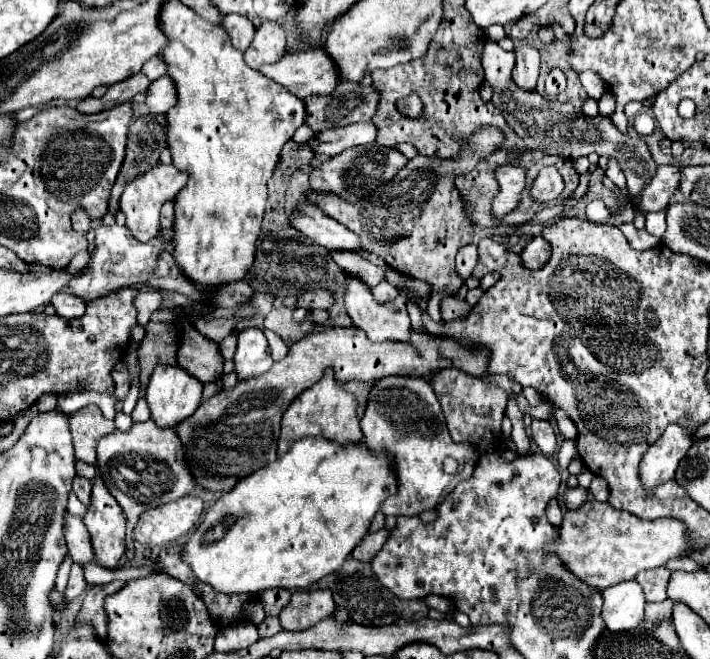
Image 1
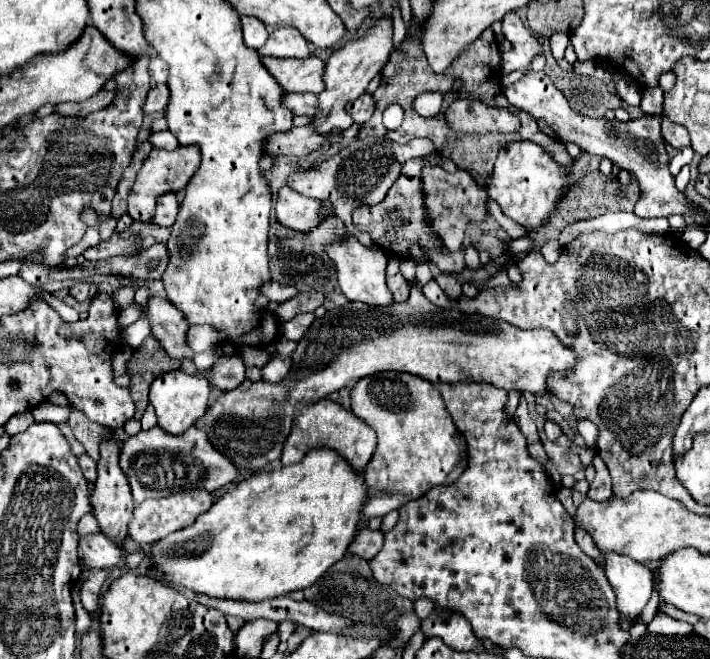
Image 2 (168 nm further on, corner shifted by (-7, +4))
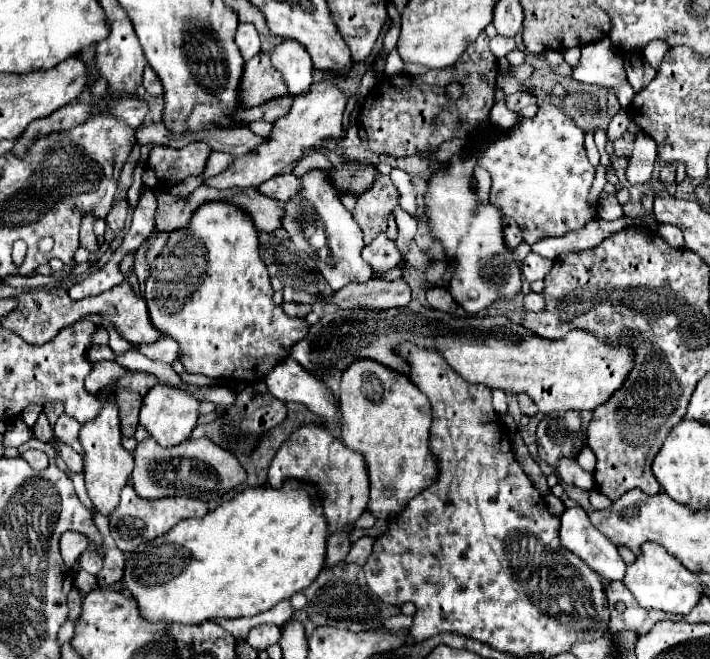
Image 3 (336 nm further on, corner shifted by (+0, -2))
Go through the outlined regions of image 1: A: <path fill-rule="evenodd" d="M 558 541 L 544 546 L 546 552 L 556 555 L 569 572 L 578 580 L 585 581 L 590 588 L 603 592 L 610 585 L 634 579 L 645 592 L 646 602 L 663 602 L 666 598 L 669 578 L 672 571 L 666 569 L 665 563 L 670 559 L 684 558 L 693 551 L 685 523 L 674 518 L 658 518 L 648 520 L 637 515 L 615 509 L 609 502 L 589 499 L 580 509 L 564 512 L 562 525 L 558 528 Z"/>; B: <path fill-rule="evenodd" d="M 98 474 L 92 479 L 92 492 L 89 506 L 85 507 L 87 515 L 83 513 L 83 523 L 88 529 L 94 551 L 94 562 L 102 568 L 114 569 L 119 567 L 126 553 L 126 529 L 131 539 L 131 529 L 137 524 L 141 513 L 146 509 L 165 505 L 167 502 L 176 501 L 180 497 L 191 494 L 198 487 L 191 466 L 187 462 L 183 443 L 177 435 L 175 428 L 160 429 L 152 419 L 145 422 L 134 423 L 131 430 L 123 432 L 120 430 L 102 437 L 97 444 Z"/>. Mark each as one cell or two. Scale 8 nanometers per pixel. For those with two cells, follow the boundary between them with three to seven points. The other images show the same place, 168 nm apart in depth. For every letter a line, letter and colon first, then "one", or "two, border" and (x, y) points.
A: two, border (663, 566), (641, 570), (634, 579)
B: two, border (98, 473), (105, 487), (122, 509), (126, 527)

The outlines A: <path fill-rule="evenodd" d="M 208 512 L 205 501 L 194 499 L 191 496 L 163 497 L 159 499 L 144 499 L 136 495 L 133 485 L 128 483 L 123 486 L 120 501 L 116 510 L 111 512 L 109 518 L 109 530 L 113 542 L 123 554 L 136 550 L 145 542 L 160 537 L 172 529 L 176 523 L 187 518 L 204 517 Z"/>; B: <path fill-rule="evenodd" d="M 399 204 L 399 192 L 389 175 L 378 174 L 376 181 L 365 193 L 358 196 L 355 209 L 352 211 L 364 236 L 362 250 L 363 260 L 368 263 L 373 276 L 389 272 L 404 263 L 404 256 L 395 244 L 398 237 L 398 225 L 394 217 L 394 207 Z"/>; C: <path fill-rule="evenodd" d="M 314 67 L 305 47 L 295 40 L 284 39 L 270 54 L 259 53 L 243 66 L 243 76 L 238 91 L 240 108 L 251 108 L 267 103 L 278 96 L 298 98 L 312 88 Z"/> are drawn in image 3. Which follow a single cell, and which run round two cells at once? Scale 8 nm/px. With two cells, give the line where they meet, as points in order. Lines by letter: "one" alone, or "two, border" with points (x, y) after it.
A: one
B: two, border (394, 240), (381, 232), (364, 244)
C: two, border (269, 54), (271, 66), (281, 78), (288, 93)

